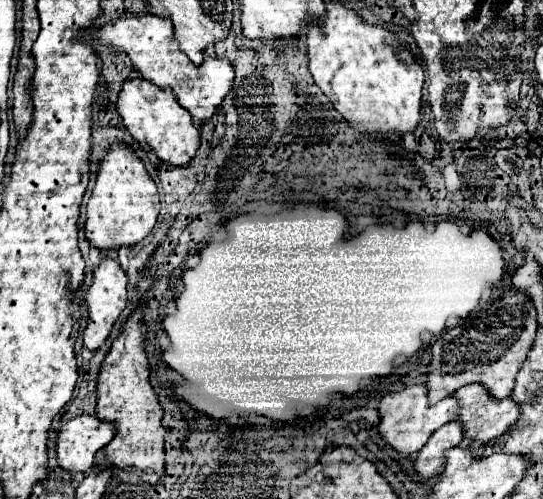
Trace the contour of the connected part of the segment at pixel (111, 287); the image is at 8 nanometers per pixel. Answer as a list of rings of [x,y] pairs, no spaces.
[[[104,257],[102,263],[96,267],[94,271],[94,281],[90,285],[88,291],[82,293],[84,301],[86,301],[86,307],[88,307],[88,327],[84,329],[84,347],[88,347],[92,353],[96,349],[100,349],[100,345],[108,339],[114,323],[118,321],[118,317],[122,315],[126,303],[128,303],[128,293],[126,293],[126,283],[128,283],[128,277],[126,273],[120,269],[118,261],[114,259],[108,259]]]

